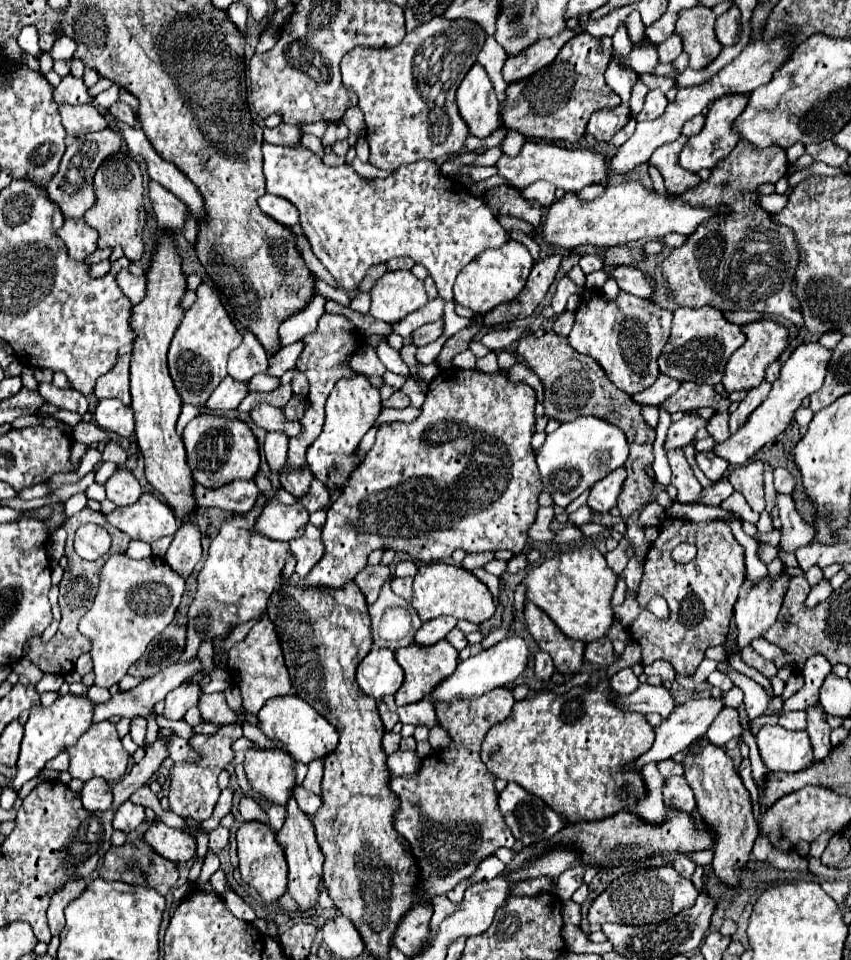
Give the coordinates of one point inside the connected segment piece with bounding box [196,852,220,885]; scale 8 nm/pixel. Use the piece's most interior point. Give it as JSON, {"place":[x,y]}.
{"place":[211,864]}

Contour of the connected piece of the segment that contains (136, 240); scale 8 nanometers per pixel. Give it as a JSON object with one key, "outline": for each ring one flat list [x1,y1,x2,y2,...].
{"outline":[[116,153,108,157,108,161,104,161,104,165,100,165,100,169,96,171,94,193,96,193,96,203,94,207,88,209,88,213,84,215,84,221,100,233,98,245,102,249,120,245,124,249,124,255,130,261,140,259,144,251,142,221,140,221,144,185,142,185,142,173,138,163,124,153]]}

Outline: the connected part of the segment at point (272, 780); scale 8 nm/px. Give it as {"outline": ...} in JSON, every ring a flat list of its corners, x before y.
{"outline":[[246,751,244,771,248,777,248,785,252,791,266,799,270,805,286,805,288,793,294,787,294,771,292,771,292,757,284,751]]}

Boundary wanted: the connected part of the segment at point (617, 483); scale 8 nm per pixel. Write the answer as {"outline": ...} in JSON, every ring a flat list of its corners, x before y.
{"outline":[[618,467,616,471,608,473,604,479,600,479,592,489,590,489,590,497,588,497,588,505,594,511,606,513,616,505,616,499,620,495,620,489,624,485,626,479,626,469]]}

